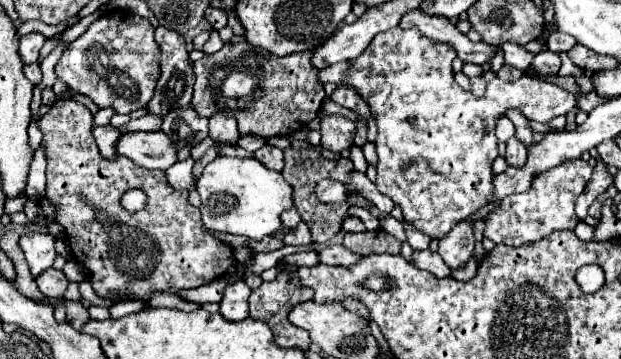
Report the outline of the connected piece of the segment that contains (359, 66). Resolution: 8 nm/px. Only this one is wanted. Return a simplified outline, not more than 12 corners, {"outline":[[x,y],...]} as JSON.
{"outline":[[374,36],[340,82],[376,120],[378,190],[438,240],[488,204],[496,122],[574,94],[526,74],[476,98],[456,52]]}

